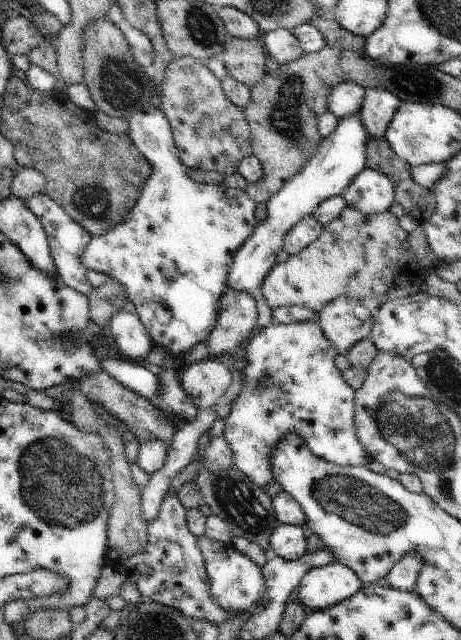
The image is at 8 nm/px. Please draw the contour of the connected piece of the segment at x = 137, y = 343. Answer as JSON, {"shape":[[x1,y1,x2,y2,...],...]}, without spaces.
{"shape":[[119,311,107,326,107,332,113,336,120,354,133,362,145,363,145,358,153,349,151,335,141,324,137,315]]}

